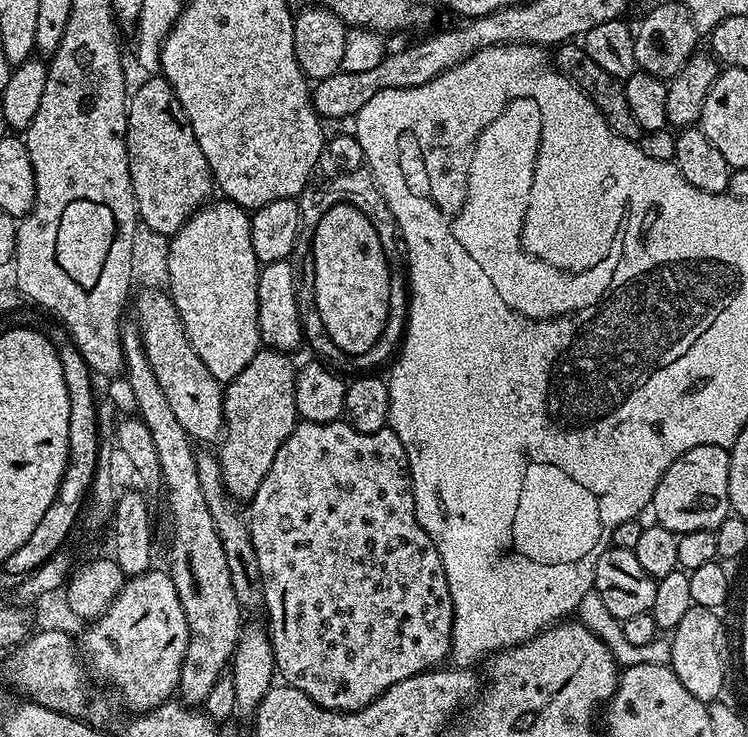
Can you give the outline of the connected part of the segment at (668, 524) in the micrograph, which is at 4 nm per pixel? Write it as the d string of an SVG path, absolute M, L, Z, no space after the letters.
M694 446L686 454L678 457L668 467L666 474L658 482L652 495L650 512L653 512L655 523L674 533L693 532L694 530L715 530L730 515L728 506L728 483L730 482L729 449L722 446Z

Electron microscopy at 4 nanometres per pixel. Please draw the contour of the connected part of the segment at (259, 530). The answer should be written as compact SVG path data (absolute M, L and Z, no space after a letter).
M343 419L329 424L300 420L296 429L282 442L278 455L270 465L270 474L262 478L258 494L247 505L246 519L250 538L254 542L254 555L258 558L260 584L264 587L263 607L268 608L266 627L272 638L272 653L276 659L276 671L283 683L291 688L302 690L306 698L318 702L318 706L335 712L353 712L374 702L390 686L419 672L429 671L443 665L452 651L452 599L450 586L446 582L446 570L442 558L426 530L416 517L414 494L412 493L412 475L408 469L408 455L402 450L402 442L386 427L374 434L362 434L354 430Z

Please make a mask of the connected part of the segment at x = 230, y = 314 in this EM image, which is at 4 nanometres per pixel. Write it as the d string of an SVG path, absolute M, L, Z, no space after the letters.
M227 198L212 203L199 208L168 240L166 291L182 318L198 358L206 362L206 370L210 370L216 380L227 382L242 374L242 370L250 366L250 358L262 347L258 326L258 278L262 265L254 254L254 242L250 242L252 221L249 213Z

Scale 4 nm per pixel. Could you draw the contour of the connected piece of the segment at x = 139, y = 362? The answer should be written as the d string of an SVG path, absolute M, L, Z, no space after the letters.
M128 322L121 327L120 341L124 355L123 375L128 378L137 402L136 412L139 420L153 435L158 461L161 466L163 491L168 492L168 512L172 515L172 568L170 575L174 590L182 602L188 627L186 658L182 662L178 696L189 706L203 705L210 694L214 682L225 675L232 656L236 653L236 643L242 627L242 609L238 598L234 598L234 585L230 582L230 570L226 567L226 554L222 542L218 542L218 530L214 530L214 518L210 518L210 506L202 495L204 480L196 465L196 452L193 441L182 430L178 418L150 370L150 358L142 346L140 329Z

